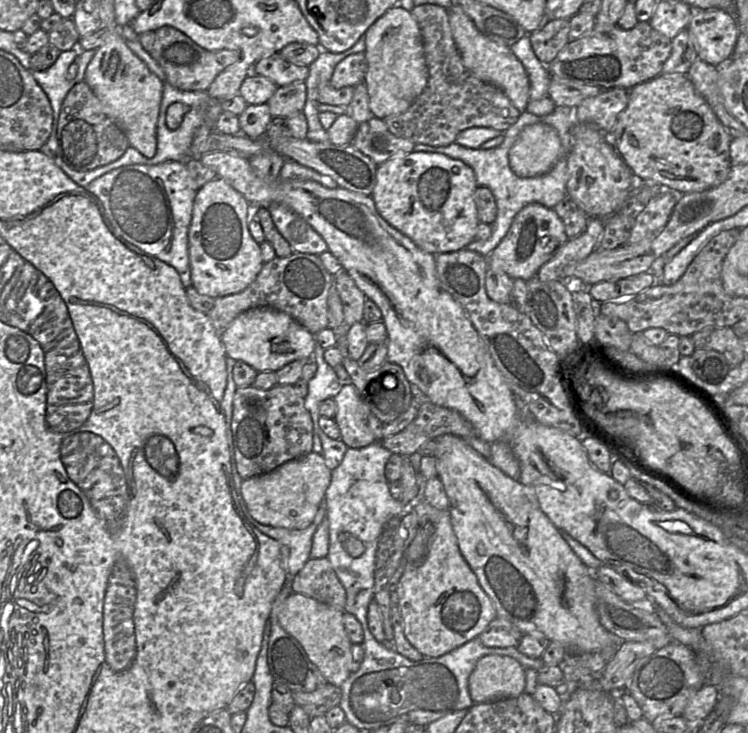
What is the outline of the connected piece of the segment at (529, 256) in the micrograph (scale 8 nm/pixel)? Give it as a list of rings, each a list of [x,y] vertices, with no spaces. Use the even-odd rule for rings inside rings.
[[[532,203],[525,206],[514,218],[512,225],[493,252],[487,257],[488,266],[500,269],[512,279],[530,280],[567,242],[562,219],[553,209]]]

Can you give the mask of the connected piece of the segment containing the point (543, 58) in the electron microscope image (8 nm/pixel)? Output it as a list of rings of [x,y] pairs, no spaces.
[[[551,19],[540,30],[529,35],[536,57],[545,65],[551,63],[560,50],[570,42],[570,24],[567,19]]]

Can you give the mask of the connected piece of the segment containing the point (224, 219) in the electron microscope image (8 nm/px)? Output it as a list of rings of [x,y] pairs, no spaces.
[[[214,178],[197,191],[188,230],[188,253],[192,285],[198,293],[213,298],[231,295],[243,291],[256,279],[264,261],[260,244],[253,239],[248,228],[251,214],[251,204],[223,178]]]

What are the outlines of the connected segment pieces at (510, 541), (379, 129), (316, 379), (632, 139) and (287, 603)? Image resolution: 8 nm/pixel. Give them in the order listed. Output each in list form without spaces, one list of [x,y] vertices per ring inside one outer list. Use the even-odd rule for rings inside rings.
[[[443,434],[434,440],[437,442],[437,449],[434,455],[436,459],[436,469],[438,477],[442,481],[449,498],[451,524],[458,540],[460,552],[471,570],[475,573],[479,585],[493,602],[497,611],[497,617],[510,621],[524,634],[542,633],[550,641],[563,644],[569,652],[594,653],[607,646],[620,645],[621,642],[624,642],[601,625],[597,613],[595,574],[579,559],[564,540],[559,529],[555,527],[547,515],[541,510],[534,488],[523,485],[519,481],[507,476],[459,436]]]
[[[373,117],[358,124],[352,145],[379,166],[394,156],[413,152],[416,144],[394,136],[384,120]]]
[[[316,341],[312,359],[316,362],[317,370],[315,375],[308,381],[308,393],[304,397],[304,404],[309,411],[313,424],[319,424],[320,403],[328,398],[334,398],[341,390],[335,370],[324,359],[324,350]]]
[[[659,75],[628,91],[628,102],[618,115],[608,135],[611,144],[638,182],[660,185],[677,195],[702,192],[723,183],[731,169],[730,142],[732,137],[716,115],[695,90],[692,82],[683,76]]]
[[[291,593],[281,605],[278,621],[303,647],[328,683],[340,687],[350,676],[351,648],[343,622],[344,610],[300,593]]]

